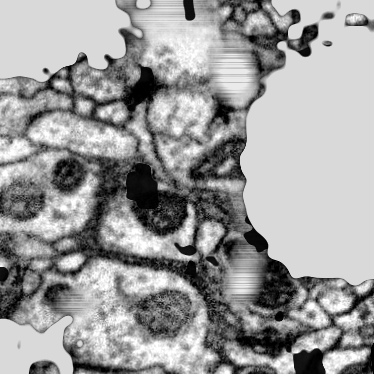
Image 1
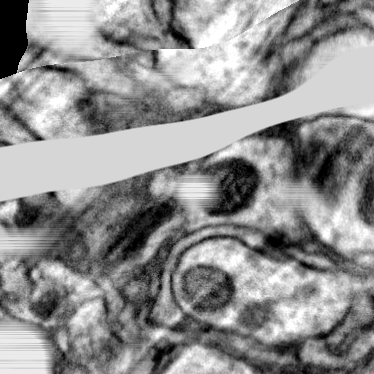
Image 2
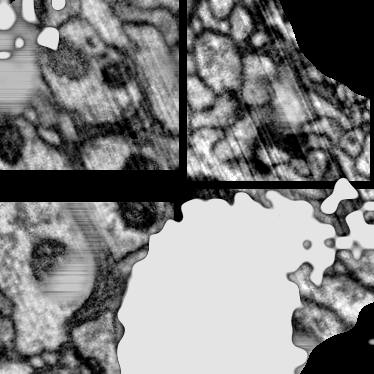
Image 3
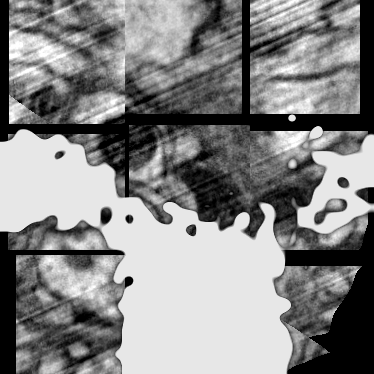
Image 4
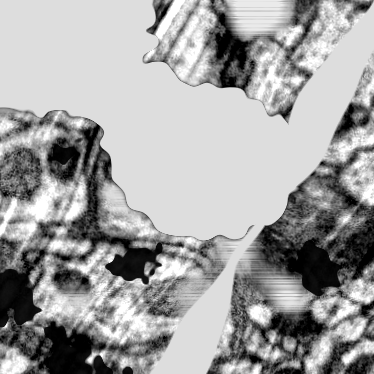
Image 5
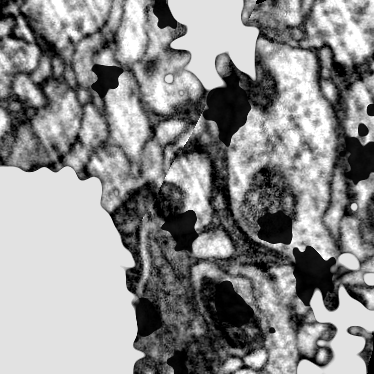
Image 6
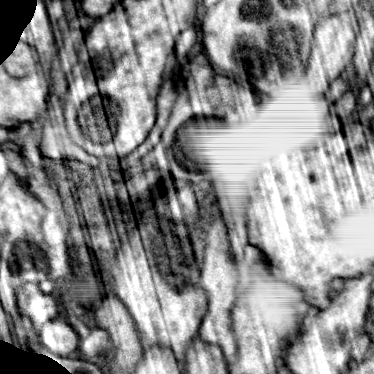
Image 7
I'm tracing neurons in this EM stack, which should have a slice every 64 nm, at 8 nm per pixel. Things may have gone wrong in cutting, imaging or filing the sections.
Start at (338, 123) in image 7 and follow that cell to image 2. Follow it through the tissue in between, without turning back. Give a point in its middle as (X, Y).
(282, 38)

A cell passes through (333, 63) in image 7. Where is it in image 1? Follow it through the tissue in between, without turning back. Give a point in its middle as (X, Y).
(89, 138)

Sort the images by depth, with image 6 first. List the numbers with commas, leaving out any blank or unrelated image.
6, 3, 1, 5, 4, 2, 7

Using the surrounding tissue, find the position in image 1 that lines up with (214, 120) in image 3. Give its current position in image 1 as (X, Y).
(154, 117)

